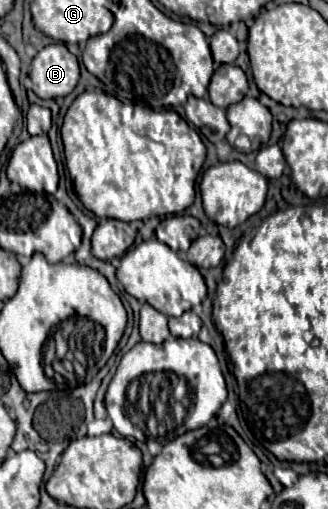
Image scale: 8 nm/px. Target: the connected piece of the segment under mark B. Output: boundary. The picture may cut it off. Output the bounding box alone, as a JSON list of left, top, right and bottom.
[30,44,80,98]

